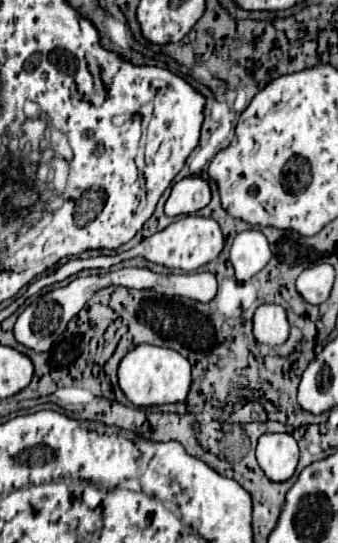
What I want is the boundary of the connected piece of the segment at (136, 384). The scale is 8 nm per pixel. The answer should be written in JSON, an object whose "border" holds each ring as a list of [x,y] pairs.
{"border":[[[139,345],[129,351],[119,365],[119,387],[135,407],[183,403],[191,387],[191,363],[173,349]]]}

